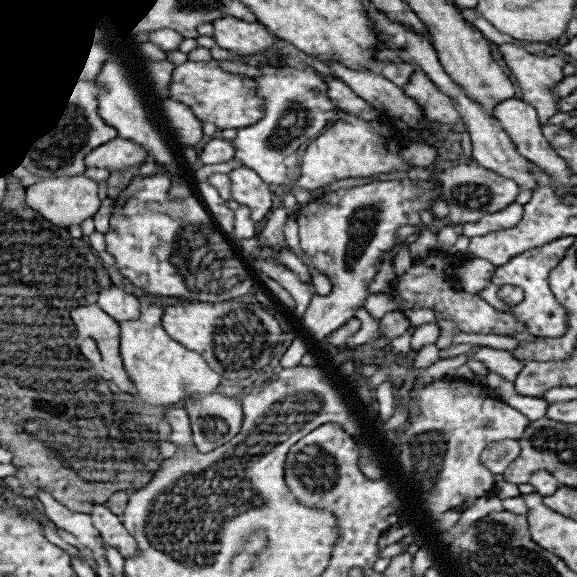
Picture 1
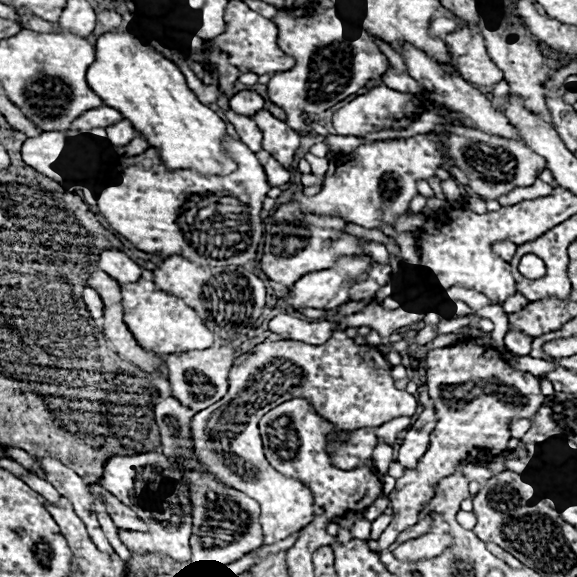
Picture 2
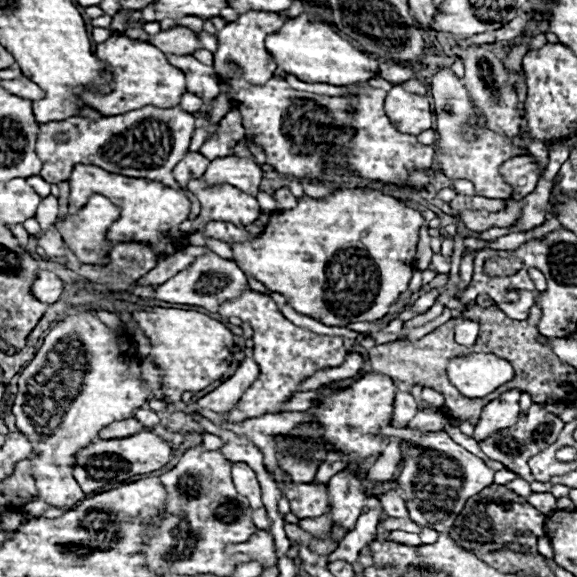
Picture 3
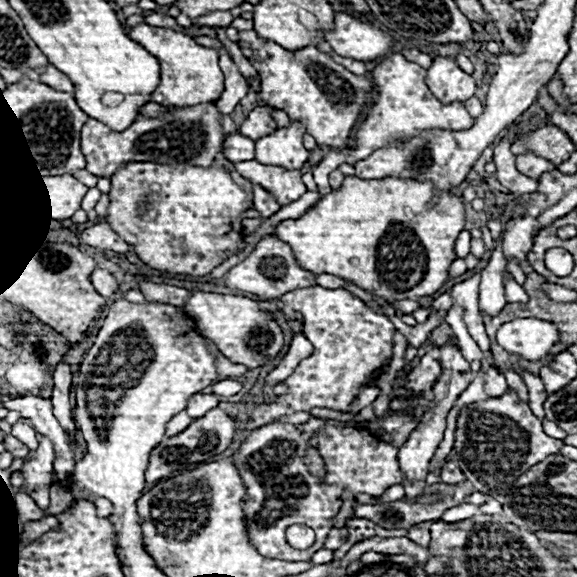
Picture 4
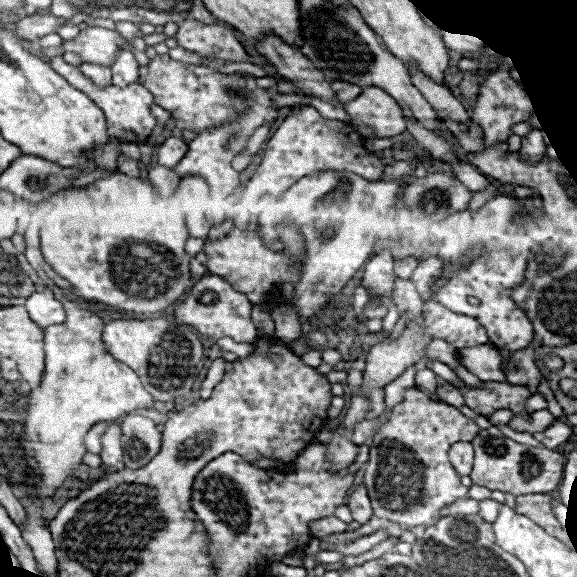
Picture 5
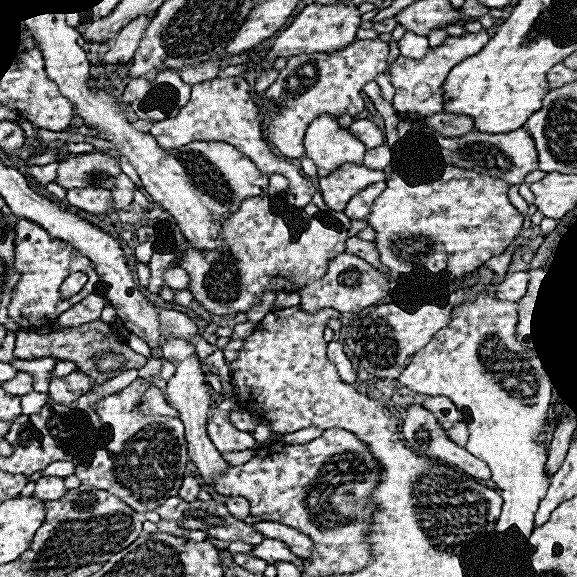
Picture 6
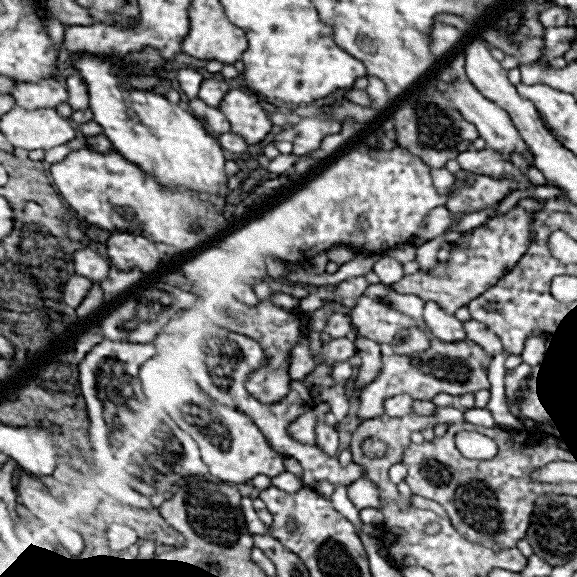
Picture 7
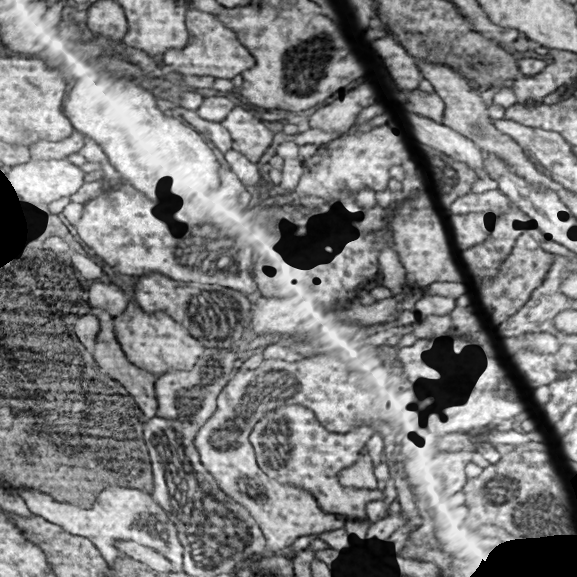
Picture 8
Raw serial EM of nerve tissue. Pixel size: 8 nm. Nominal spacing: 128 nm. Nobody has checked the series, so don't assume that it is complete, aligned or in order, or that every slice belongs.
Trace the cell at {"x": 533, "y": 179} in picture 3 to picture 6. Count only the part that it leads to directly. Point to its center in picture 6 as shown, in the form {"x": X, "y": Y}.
{"x": 96, "y": 170}

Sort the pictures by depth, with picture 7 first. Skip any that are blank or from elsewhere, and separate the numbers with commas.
7, 8, 2, 1, 5, 6, 4, 3

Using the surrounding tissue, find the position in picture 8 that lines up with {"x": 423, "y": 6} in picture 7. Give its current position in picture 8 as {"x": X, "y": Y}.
{"x": 370, "y": 21}

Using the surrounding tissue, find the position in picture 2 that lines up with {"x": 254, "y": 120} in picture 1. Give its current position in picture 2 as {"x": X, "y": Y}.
{"x": 292, "y": 73}

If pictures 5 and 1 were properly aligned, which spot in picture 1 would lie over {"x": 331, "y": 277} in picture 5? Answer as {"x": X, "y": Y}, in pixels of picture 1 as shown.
{"x": 367, "y": 278}

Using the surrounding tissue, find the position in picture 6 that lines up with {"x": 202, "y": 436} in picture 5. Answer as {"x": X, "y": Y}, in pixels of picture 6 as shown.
{"x": 351, "y": 411}

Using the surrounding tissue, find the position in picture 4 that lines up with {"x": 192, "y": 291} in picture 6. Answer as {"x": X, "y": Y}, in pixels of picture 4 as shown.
{"x": 434, "y": 268}

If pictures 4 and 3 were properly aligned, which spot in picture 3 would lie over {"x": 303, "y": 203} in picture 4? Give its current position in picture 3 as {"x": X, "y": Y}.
{"x": 257, "y": 219}

